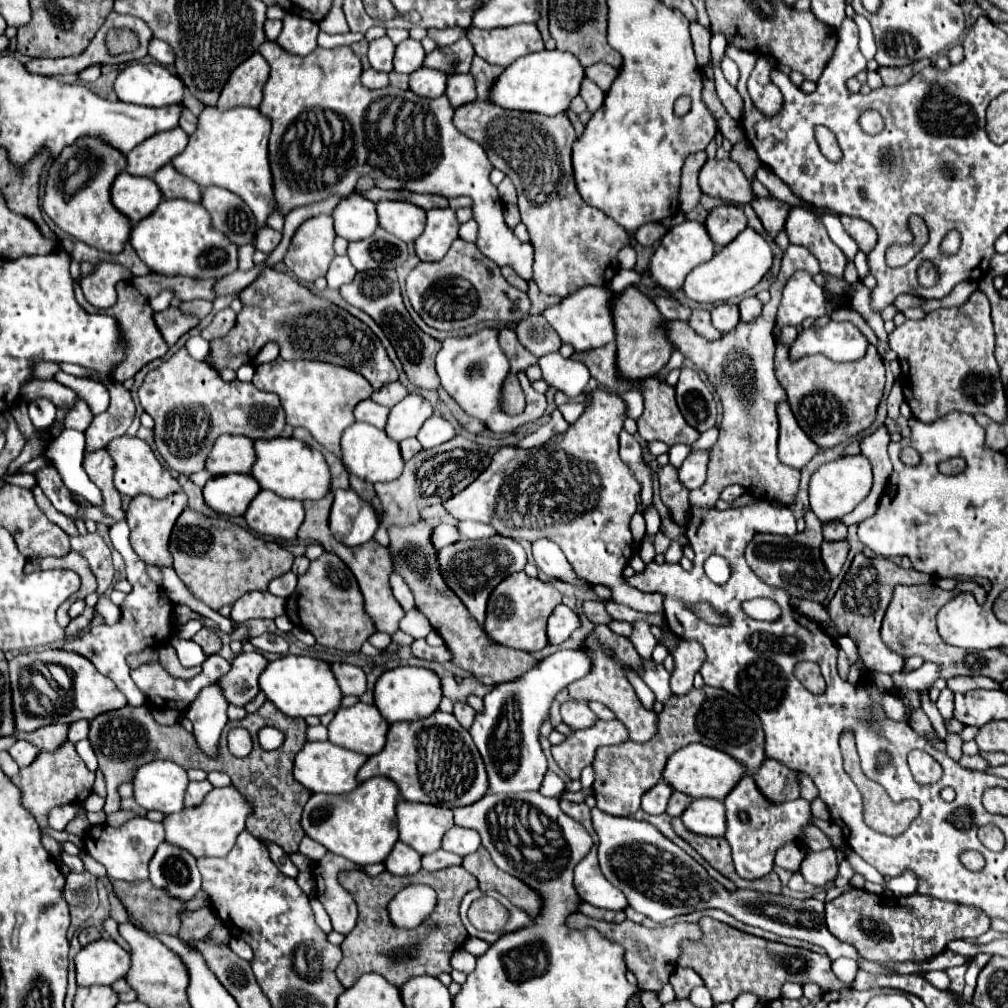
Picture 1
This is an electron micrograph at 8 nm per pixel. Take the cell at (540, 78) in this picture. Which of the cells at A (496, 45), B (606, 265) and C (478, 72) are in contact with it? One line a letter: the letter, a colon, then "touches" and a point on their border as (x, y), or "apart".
A: touches (524, 55)
B: touches (525, 111)
C: touches (493, 82)

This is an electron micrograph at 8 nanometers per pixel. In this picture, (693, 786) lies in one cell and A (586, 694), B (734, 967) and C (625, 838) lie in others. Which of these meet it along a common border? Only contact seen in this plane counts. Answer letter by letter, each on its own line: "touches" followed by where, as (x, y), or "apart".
A: apart
B: apart
C: apart

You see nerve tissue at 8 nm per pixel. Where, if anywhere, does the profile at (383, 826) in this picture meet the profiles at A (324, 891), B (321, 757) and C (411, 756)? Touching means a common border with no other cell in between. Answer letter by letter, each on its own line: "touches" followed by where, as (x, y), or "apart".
A: touches (343, 857)
B: touches (336, 793)
C: touches (385, 777)

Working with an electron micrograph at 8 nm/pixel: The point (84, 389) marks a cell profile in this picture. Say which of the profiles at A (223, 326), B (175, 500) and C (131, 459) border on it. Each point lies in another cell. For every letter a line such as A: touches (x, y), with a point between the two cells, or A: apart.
A: apart
B: apart
C: apart

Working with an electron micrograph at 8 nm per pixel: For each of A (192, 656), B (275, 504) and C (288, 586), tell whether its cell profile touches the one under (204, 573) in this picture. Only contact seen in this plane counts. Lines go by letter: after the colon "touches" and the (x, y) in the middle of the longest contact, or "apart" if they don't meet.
A: apart
B: touches (270, 539)
C: touches (276, 577)

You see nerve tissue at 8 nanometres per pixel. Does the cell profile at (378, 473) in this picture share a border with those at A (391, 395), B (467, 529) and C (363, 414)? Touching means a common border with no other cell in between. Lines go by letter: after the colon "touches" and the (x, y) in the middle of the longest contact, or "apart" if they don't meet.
A: apart
B: apart
C: touches (370, 424)

